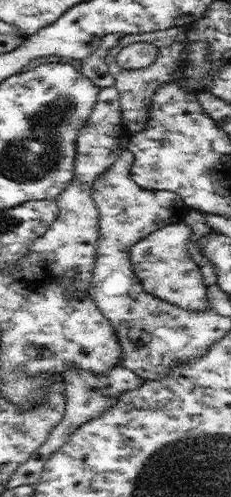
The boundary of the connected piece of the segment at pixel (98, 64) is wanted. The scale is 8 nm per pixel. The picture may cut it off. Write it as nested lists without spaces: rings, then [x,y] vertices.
[[[105,35],[99,43],[99,47],[93,51],[91,57],[81,59],[79,65],[79,73],[87,79],[91,79],[93,85],[97,85],[99,89],[103,87],[113,87],[113,77],[109,75],[109,67],[105,65],[105,55],[111,47],[115,47],[115,43],[121,39],[121,35]]]

